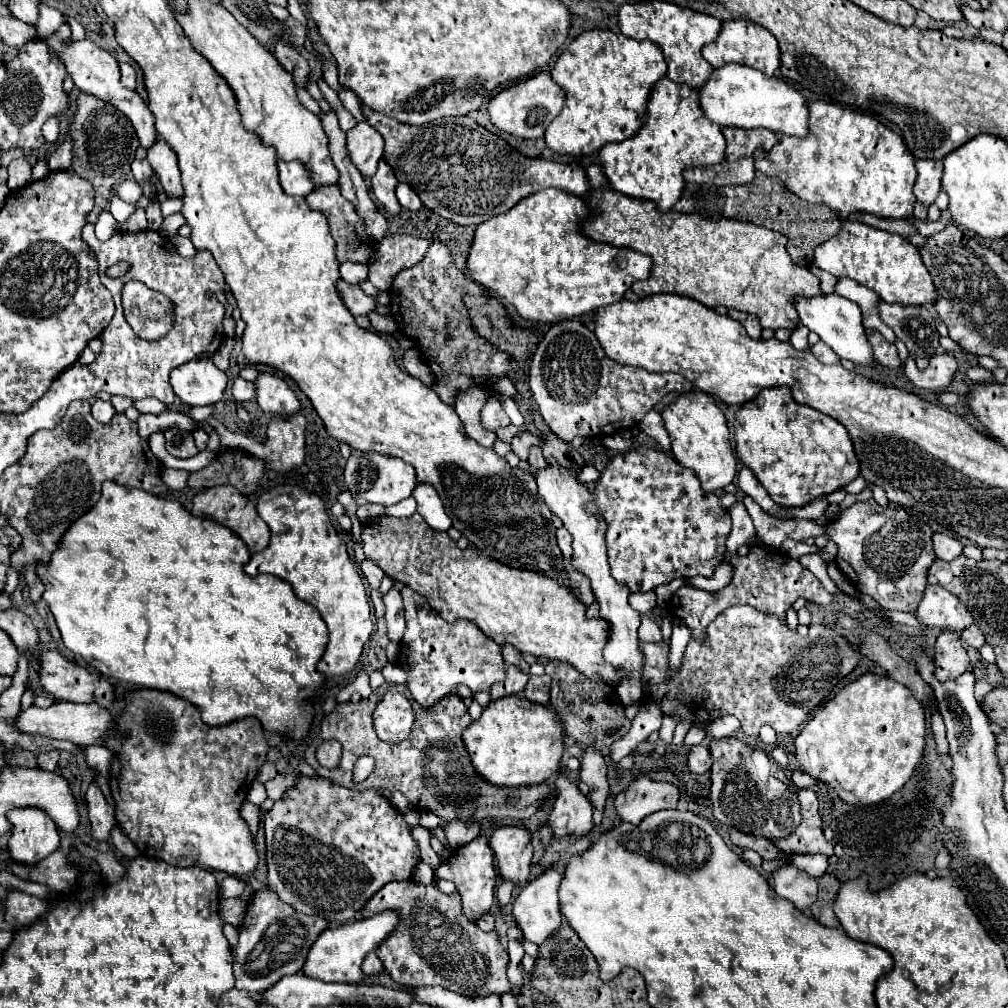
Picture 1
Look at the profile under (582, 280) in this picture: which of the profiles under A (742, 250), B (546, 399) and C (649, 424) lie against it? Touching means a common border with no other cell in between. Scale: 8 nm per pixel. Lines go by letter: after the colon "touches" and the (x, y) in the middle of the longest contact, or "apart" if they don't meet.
A: touches (615, 245)
B: touches (563, 319)
C: apart

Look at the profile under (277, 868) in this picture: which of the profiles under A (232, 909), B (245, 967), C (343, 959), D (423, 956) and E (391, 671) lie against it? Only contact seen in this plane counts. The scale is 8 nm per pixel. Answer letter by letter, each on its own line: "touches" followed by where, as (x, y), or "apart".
A: apart
B: touches (297, 909)
C: touches (346, 922)
D: touches (378, 890)
E: apart

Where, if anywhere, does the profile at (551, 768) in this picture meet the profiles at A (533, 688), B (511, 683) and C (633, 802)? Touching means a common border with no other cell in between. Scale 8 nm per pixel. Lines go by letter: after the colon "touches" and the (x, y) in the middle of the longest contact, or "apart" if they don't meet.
A: touches (533, 701)
B: touches (506, 696)
C: apart

